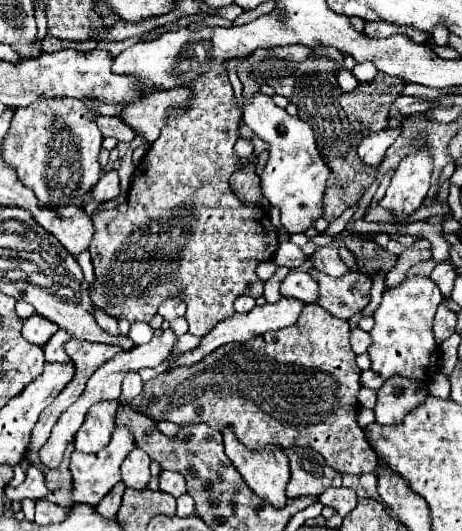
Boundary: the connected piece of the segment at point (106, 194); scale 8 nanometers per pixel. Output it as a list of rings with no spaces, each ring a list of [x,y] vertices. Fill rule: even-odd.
[[[112,169],[108,173],[104,173],[100,177],[100,181],[92,187],[90,191],[92,199],[98,201],[98,203],[104,203],[104,201],[112,201],[120,195],[120,181],[118,181],[118,173]]]

